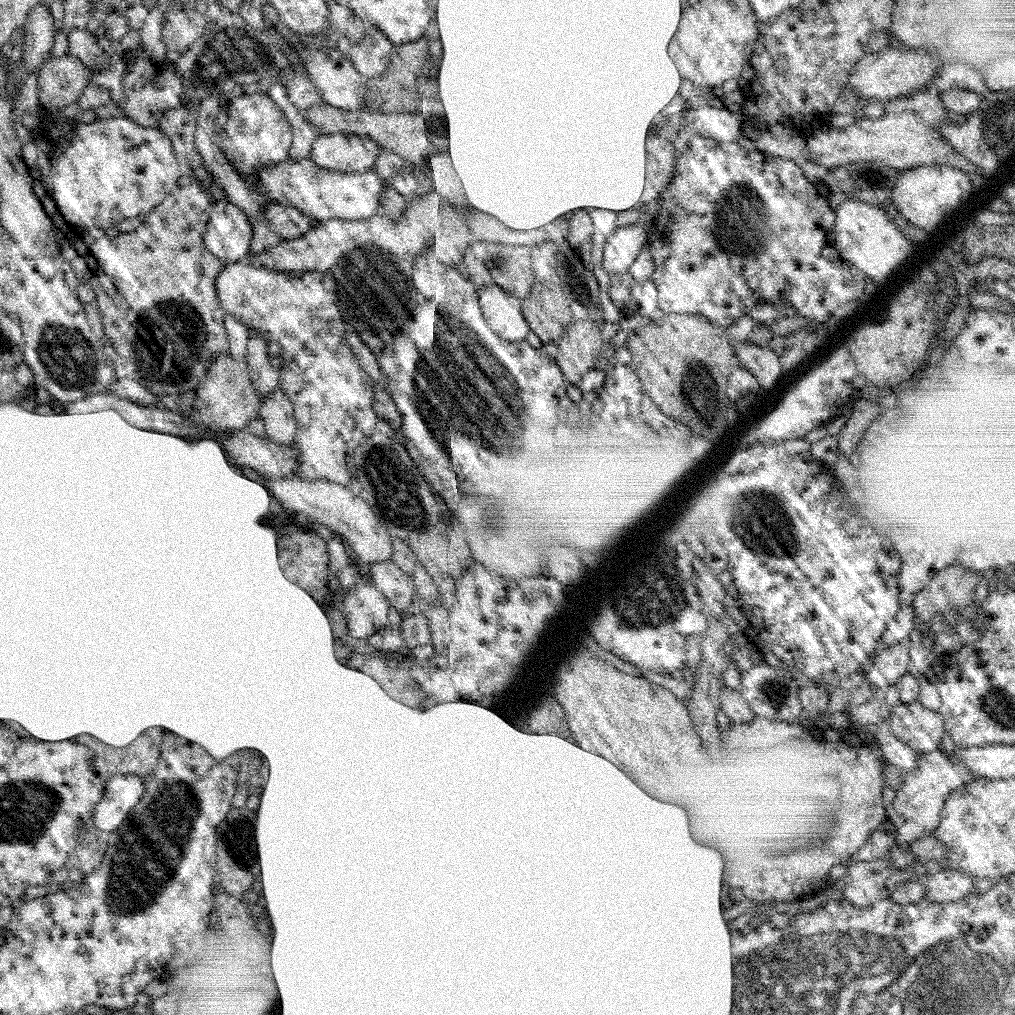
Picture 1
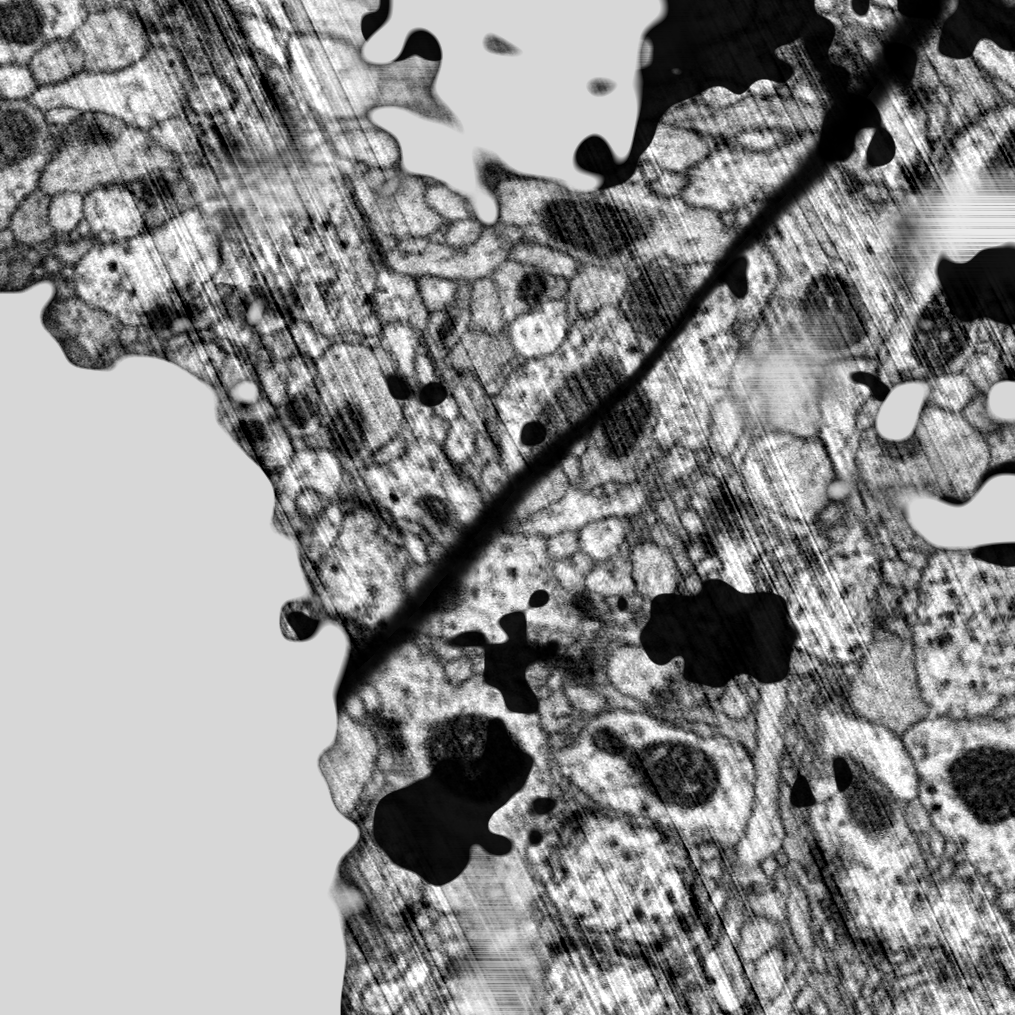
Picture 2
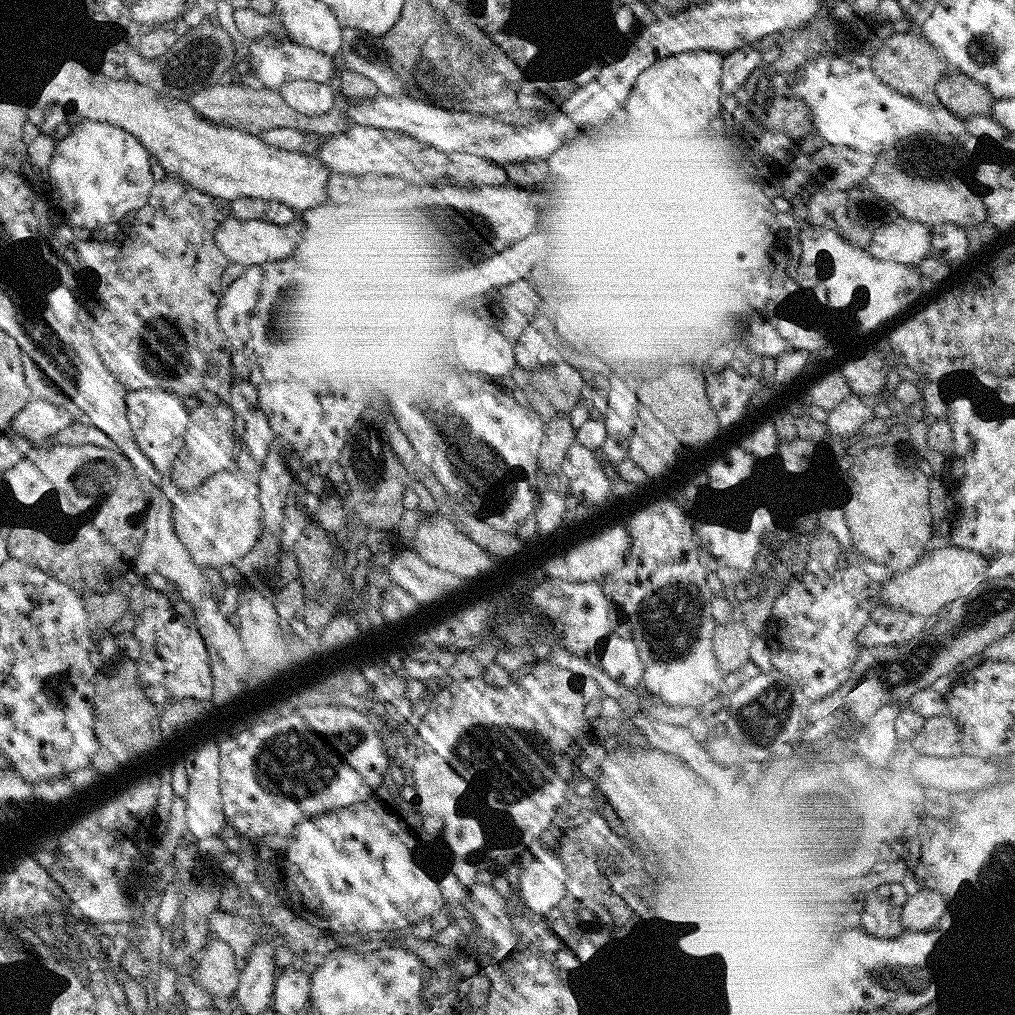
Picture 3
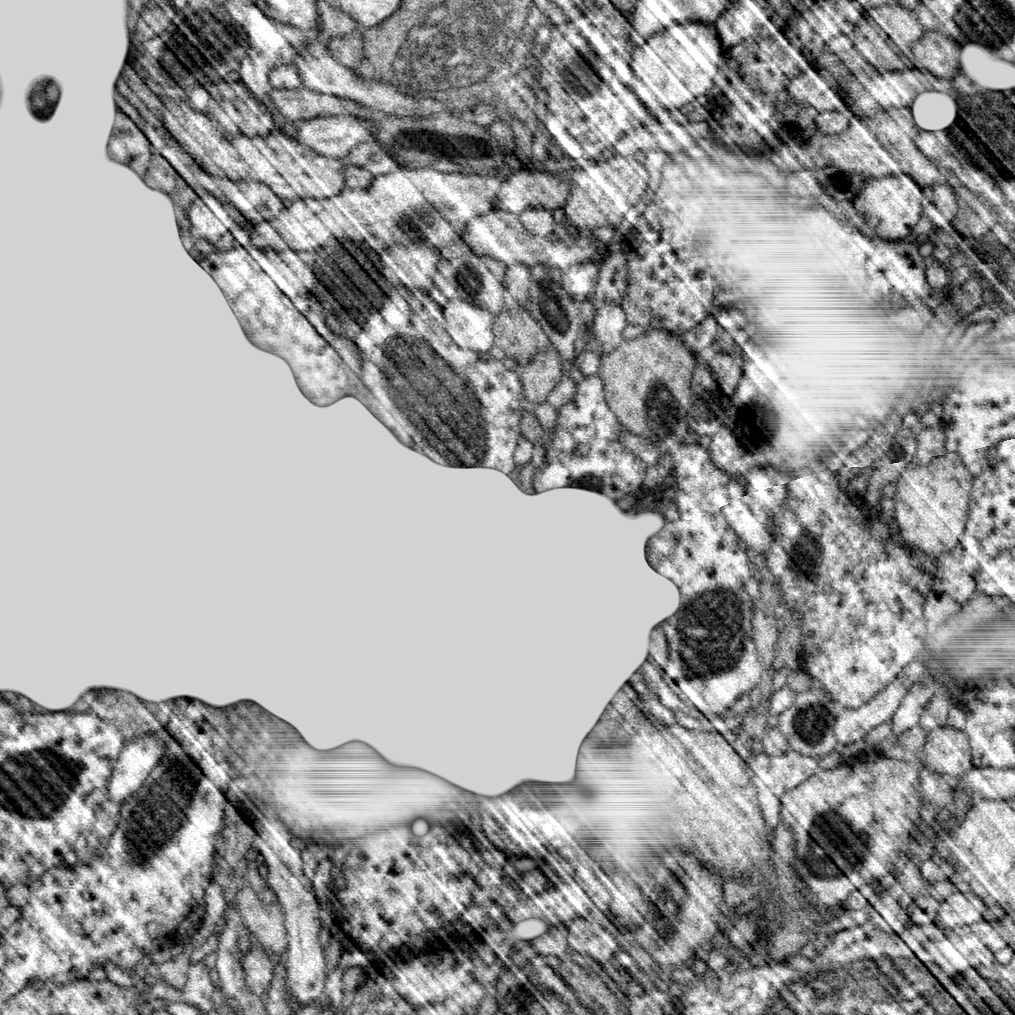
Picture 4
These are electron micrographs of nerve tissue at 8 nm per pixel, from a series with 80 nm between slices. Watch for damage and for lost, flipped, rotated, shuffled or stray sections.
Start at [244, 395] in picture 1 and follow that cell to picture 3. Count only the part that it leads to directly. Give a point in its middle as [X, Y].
[209, 448]

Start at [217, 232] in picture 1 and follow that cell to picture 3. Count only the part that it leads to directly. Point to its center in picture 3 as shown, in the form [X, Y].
[245, 242]

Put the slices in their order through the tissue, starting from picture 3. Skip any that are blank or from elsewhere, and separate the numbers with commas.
3, 2, 4, 1

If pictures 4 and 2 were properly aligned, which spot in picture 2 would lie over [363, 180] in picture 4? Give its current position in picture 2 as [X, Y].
[645, 189]

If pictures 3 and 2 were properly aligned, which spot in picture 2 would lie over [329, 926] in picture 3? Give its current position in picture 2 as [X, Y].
[655, 935]

